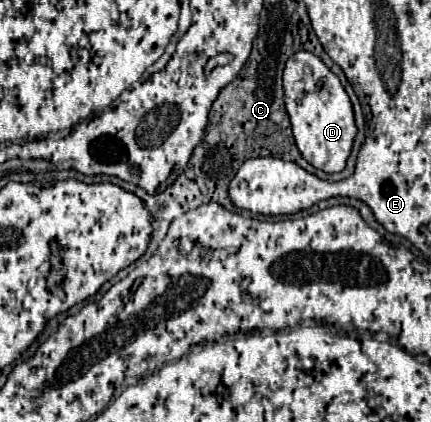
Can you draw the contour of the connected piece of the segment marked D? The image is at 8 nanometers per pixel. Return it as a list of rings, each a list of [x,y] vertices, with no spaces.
[[[295,52],[283,72],[285,106],[293,126],[293,138],[301,156],[317,170],[327,174],[341,172],[345,168],[347,156],[351,154],[353,138],[357,134],[353,108],[347,92],[343,90],[339,78],[311,52]]]

